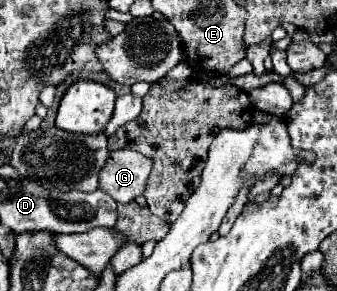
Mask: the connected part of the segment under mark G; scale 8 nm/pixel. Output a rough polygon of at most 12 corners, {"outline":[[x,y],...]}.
{"outline":[[110,152],[98,188],[128,204],[144,192],[152,160]]}

